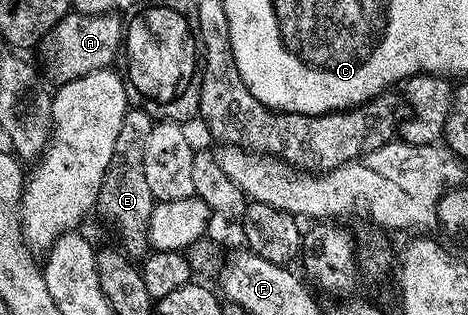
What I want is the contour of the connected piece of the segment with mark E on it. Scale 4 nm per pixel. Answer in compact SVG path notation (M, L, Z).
M144 108L127 109L124 124L116 135L116 145L112 151L112 164L104 176L104 184L98 193L97 209L114 225L118 233L121 249L131 259L141 260L151 249L149 242L149 220L155 206L152 188L144 176L144 147L148 144L148 132L152 132L155 120Z

